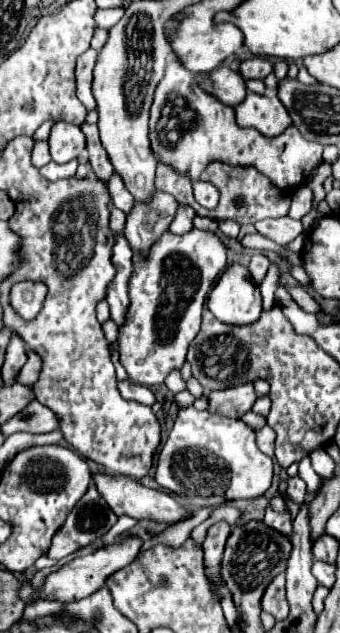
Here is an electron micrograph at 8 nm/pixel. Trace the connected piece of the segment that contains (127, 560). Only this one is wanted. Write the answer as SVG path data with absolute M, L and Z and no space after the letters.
M128 537L128 539L122 539L120 543L106 545L106 547L98 549L98 551L86 555L86 557L76 557L76 559L72 559L70 563L66 563L64 567L60 567L58 571L46 575L42 587L38 587L38 589L32 587L30 581L24 581L22 587L20 587L20 591L18 591L18 595L20 595L20 599L22 599L26 605L36 603L36 601L40 601L40 599L46 599L46 601L62 601L62 603L64 603L64 601L78 601L78 599L84 599L84 597L88 597L90 593L98 591L98 589L104 585L106 577L110 577L110 575L116 573L118 569L130 565L130 563L136 559L136 555L138 555L140 545L142 545L142 541L140 541L138 537Z

